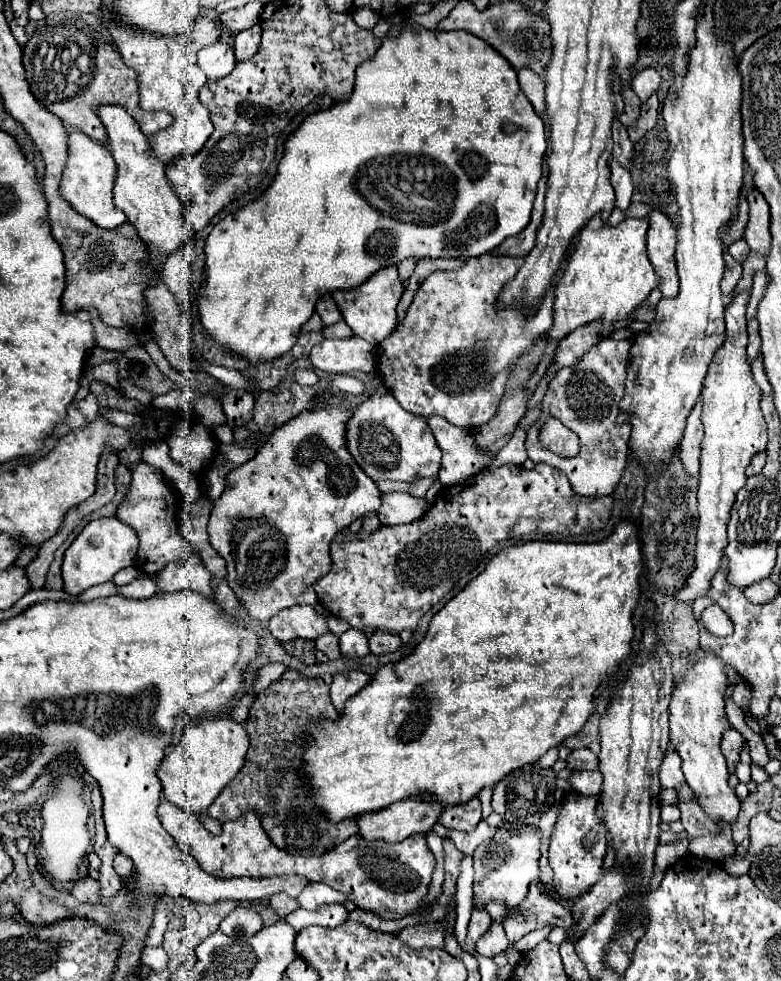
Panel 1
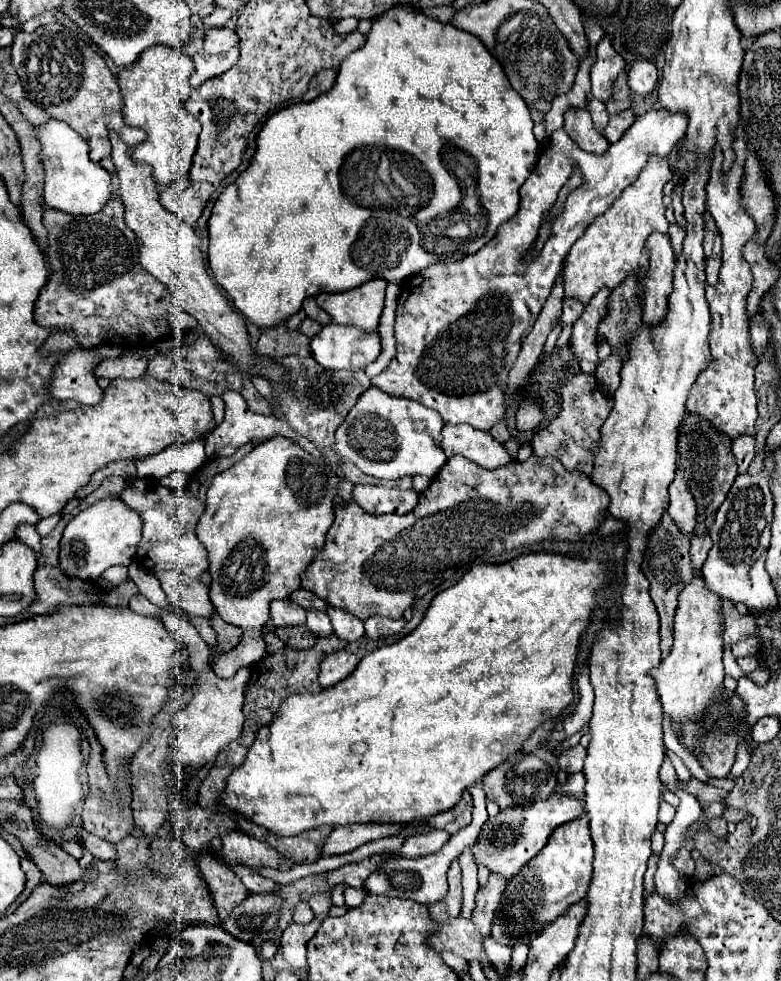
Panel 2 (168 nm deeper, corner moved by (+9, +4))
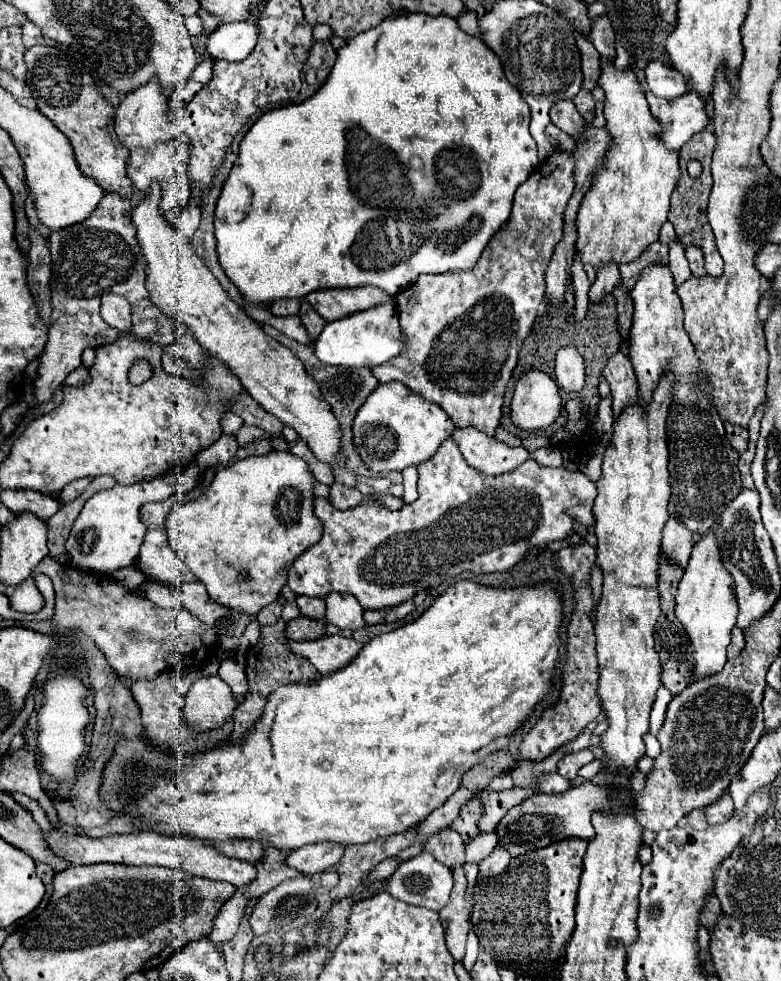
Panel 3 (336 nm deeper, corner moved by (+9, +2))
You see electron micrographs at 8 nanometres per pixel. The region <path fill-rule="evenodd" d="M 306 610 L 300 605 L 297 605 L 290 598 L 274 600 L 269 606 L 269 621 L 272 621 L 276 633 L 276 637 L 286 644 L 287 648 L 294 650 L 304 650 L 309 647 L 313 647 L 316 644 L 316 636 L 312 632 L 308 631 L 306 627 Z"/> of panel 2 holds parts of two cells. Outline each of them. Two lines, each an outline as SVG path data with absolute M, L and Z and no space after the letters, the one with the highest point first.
M290 598L274 600L269 606L269 621L274 628L305 625L306 610L297 605Z
M306 625L277 627L273 632L290 649L304 650L316 644L316 636L308 631Z

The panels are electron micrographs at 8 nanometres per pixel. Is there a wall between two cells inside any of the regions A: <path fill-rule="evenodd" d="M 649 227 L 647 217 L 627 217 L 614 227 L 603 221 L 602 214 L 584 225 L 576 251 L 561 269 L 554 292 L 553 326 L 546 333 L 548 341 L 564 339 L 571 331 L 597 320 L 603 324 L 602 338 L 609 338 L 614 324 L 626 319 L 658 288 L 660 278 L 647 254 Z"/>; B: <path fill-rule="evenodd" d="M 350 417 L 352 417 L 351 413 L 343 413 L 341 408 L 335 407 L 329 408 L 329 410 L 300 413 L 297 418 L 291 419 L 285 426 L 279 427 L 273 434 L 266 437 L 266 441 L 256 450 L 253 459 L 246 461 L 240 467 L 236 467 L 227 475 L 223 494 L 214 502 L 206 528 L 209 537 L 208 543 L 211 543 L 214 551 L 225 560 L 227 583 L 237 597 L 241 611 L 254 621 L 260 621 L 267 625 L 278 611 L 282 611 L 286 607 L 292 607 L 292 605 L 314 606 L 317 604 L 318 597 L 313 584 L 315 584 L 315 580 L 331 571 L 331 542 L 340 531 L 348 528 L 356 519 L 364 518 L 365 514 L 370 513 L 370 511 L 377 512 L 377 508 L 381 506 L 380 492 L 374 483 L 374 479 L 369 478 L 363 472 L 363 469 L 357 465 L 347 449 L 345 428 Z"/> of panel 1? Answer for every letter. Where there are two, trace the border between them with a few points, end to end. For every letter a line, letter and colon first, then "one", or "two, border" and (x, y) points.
A: one
B: one

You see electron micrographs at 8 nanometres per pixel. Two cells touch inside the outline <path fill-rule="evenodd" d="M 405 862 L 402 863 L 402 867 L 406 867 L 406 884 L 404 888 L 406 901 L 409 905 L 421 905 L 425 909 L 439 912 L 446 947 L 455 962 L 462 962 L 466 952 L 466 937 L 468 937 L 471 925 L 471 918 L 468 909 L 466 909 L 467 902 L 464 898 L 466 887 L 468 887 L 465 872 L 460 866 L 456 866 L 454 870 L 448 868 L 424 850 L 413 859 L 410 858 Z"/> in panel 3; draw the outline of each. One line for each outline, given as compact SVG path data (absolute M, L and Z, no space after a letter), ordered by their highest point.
M424 850L405 862L402 867L406 867L406 901L409 905L441 911L454 886L453 870Z
M460 866L453 870L454 886L448 904L439 911L439 919L444 929L446 947L455 962L462 962L466 952L466 940L470 931L471 918L466 909L465 891L468 887L466 875Z

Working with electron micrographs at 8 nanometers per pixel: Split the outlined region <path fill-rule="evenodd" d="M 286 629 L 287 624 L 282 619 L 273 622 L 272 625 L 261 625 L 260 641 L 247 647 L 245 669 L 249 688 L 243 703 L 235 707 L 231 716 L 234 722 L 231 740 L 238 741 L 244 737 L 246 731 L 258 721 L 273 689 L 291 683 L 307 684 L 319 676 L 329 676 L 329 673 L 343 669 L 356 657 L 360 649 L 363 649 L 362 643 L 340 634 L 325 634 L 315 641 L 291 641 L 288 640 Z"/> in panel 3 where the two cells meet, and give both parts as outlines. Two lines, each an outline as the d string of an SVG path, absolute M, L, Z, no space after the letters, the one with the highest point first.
M282 619L273 622L272 625L261 625L260 641L256 645L247 647L245 669L249 688L243 703L235 707L231 716L234 722L231 740L238 741L241 737L244 737L246 731L258 721L273 689L291 685L291 683L307 684L319 677L319 672L308 658L290 650L286 629L287 624Z
M325 634L308 642L289 640L288 644L292 652L304 655L314 664L319 676L329 676L329 673L343 669L363 649L362 643L340 634Z

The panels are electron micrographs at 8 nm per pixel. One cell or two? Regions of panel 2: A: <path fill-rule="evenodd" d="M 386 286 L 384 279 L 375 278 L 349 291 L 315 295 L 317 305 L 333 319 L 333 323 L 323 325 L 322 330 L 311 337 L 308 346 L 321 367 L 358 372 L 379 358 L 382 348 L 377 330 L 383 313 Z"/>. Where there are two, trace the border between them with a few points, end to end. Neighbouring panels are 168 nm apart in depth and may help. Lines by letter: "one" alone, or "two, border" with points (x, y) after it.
A: two, border (333, 322), (356, 326), (363, 330), (376, 331)

